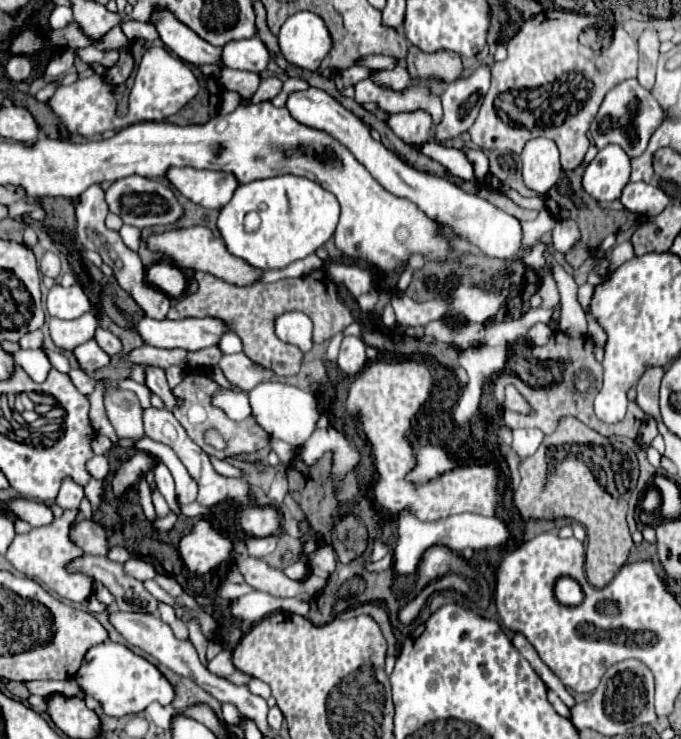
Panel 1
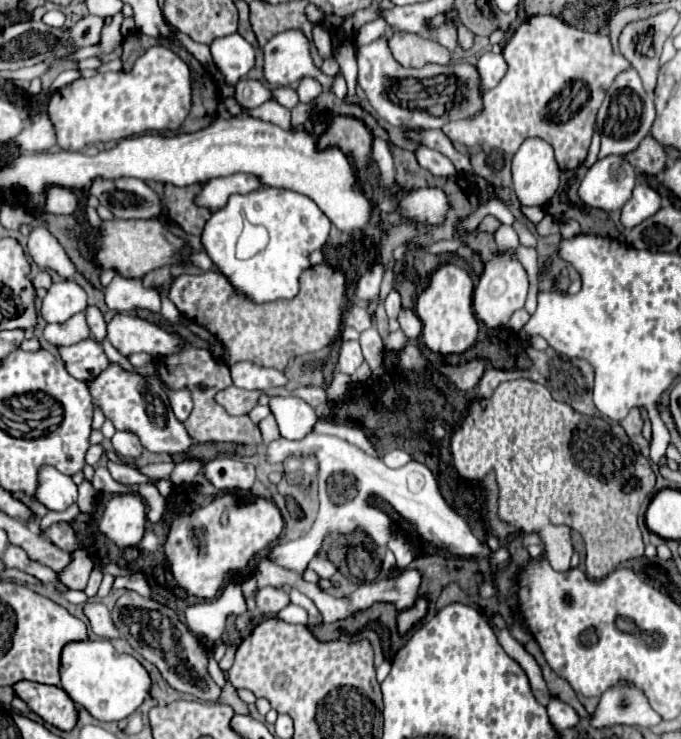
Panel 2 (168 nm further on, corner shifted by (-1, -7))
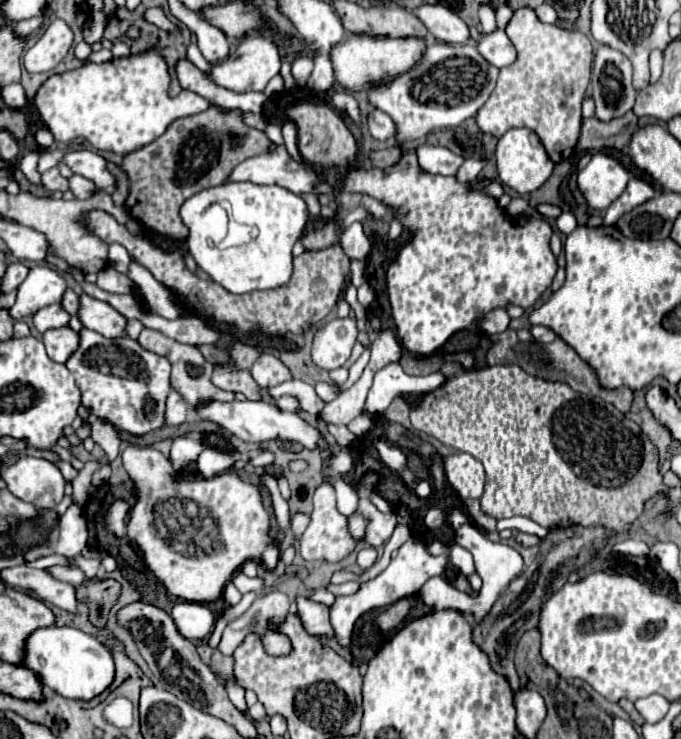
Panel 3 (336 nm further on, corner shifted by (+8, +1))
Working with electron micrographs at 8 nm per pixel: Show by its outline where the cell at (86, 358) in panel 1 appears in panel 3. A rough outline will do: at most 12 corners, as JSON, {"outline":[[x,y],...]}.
{"outline":[[72,328],[44,332],[42,342],[54,362],[66,362],[78,348]]}

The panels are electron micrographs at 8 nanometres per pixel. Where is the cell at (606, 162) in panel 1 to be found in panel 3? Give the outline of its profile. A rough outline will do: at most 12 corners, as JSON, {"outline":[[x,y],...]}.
{"outline":[[592,154],[578,186],[592,210],[606,210],[626,188],[626,168]]}

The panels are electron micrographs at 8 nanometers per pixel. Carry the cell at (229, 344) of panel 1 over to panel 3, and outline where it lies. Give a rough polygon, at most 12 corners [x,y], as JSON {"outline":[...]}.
{"outline":[[110,244],[108,262],[126,274],[130,254],[122,244]]}

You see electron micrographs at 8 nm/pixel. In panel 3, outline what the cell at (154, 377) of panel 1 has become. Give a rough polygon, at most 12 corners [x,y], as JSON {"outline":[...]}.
{"outline":[[176,390],[166,400],[168,426],[188,418],[188,404]]}

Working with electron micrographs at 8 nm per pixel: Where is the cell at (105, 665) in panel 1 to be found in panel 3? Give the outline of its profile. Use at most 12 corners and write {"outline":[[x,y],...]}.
{"outline":[[38,628],[24,666],[64,698],[90,700],[114,680],[92,634]]}

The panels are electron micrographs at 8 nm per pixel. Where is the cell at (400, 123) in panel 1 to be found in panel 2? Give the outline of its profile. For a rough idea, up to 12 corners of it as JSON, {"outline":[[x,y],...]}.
{"outline":[[415,148],[419,164],[435,176],[453,176],[455,166],[437,150]]}

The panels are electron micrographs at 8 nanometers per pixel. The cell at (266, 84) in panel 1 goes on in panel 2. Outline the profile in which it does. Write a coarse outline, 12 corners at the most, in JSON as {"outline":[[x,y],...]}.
{"outline":[[291,87],[273,90],[281,106],[291,110],[297,104],[297,94]]}

